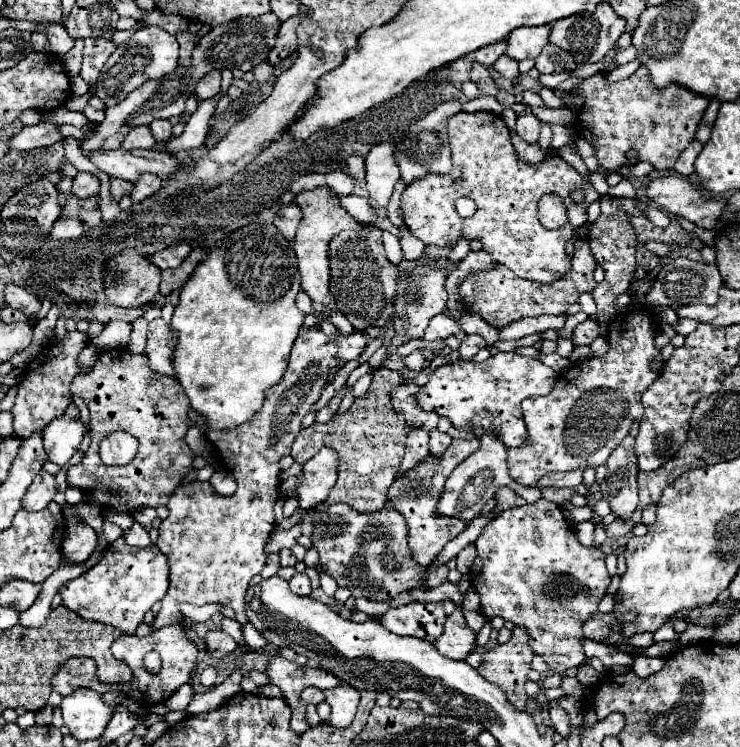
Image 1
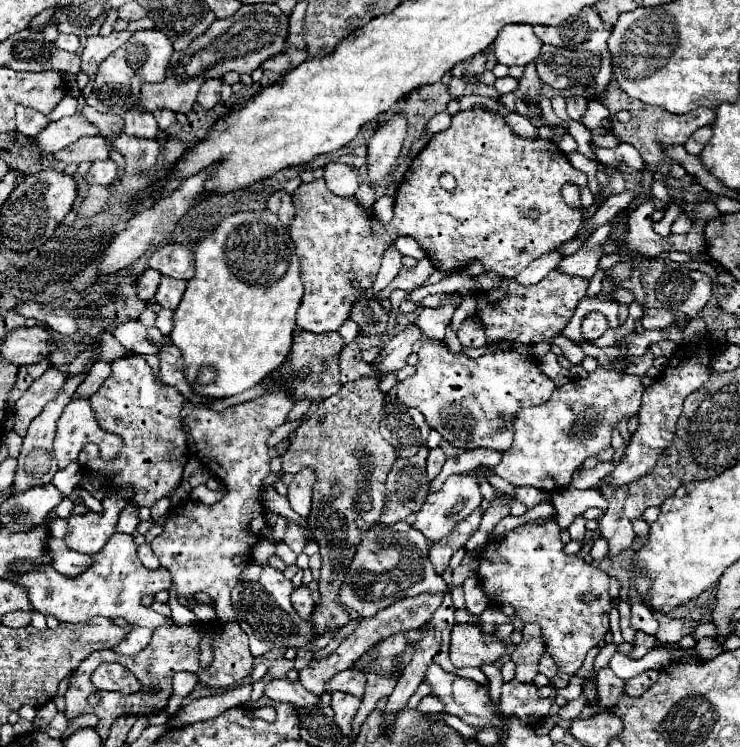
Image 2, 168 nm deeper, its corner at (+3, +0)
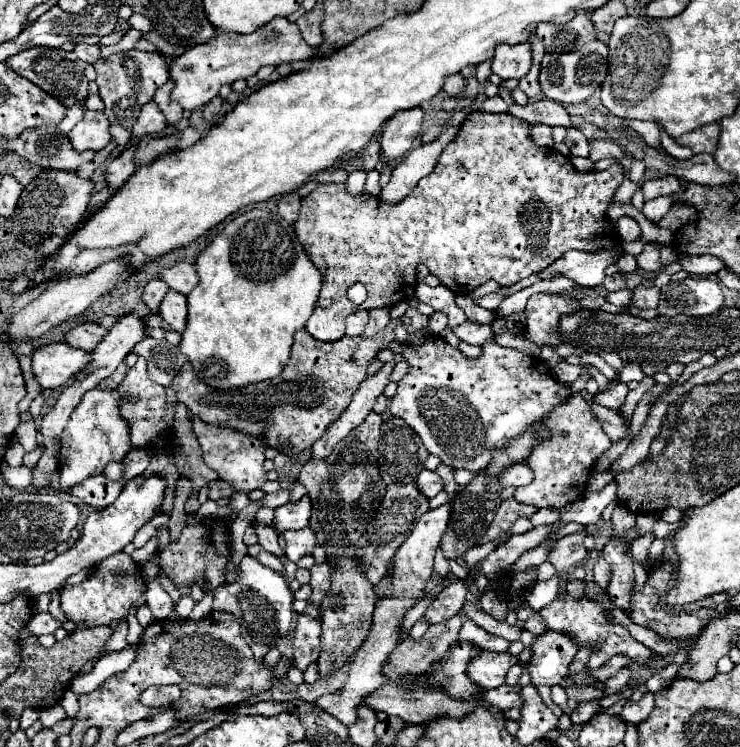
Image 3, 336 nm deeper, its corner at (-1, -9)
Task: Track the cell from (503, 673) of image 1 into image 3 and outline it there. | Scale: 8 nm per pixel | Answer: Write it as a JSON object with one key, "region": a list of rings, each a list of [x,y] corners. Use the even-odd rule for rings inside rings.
{"region":[[[549,630],[535,636],[531,648],[533,654],[527,664],[527,670],[531,674],[531,684],[533,686],[561,684],[561,680],[567,676],[567,666],[577,654],[575,642],[569,640],[567,636],[561,636],[559,632]]]}

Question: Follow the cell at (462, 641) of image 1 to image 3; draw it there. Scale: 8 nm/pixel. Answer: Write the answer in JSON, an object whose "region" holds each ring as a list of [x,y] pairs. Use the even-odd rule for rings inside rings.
{"region":[[[477,648],[477,656],[473,656],[467,666],[467,674],[481,688],[499,688],[513,664],[519,664],[517,656]]]}

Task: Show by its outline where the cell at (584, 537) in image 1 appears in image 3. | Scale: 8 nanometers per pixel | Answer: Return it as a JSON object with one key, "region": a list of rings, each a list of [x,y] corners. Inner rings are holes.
{"region":[[[555,574],[553,578],[549,578],[545,582],[537,582],[531,588],[531,592],[527,594],[527,604],[537,612],[543,606],[547,606],[549,602],[553,602],[557,596],[557,590],[559,590],[559,580],[561,580],[559,574]]]}

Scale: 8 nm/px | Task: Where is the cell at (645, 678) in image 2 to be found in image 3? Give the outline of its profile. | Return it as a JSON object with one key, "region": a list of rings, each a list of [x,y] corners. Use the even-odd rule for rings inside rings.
{"region":[[[647,692],[641,696],[641,700],[633,702],[633,700],[627,700],[623,710],[621,710],[621,718],[625,722],[631,722],[631,724],[639,724],[643,722],[651,710],[653,710],[653,700],[655,700],[655,694],[653,692]]]}

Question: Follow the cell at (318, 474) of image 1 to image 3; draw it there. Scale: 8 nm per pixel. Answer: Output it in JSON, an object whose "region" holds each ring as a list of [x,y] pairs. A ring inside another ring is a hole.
{"region":[[[303,496],[303,500],[289,502],[275,510],[275,526],[279,532],[283,530],[301,530],[307,526],[311,516],[311,500]]]}

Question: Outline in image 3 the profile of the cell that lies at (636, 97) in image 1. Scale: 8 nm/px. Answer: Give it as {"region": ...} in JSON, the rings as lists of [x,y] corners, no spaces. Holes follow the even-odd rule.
{"region":[[[713,122],[713,124],[705,124],[703,128],[697,128],[695,132],[687,132],[683,136],[679,136],[679,140],[675,140],[675,142],[679,146],[691,148],[695,154],[699,154],[699,152],[713,154],[717,140],[719,140],[719,132],[721,132],[721,126],[717,122]]]}

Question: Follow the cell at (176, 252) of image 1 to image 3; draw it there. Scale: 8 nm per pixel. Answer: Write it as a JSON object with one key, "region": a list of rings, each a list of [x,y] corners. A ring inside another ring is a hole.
{"region":[[[177,262],[175,266],[165,268],[159,274],[159,278],[163,278],[171,290],[181,292],[181,294],[189,294],[199,282],[195,266],[189,264],[189,262]]]}

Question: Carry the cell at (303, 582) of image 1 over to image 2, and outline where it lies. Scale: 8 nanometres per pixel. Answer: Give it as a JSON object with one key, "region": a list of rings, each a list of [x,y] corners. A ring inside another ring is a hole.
{"region":[[[301,585],[299,589],[293,591],[293,595],[291,595],[291,603],[293,603],[295,611],[299,613],[299,617],[301,617],[303,621],[311,619],[311,613],[313,613],[315,603],[313,603],[313,599],[311,599],[311,591],[309,591],[305,585]]]}

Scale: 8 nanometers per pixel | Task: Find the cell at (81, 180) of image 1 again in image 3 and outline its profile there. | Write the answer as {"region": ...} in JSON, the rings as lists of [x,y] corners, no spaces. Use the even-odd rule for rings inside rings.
{"region":[[[129,146],[125,148],[115,160],[111,160],[111,164],[107,166],[105,172],[105,180],[113,190],[119,190],[135,172],[135,164],[133,164],[133,152],[135,148]]]}

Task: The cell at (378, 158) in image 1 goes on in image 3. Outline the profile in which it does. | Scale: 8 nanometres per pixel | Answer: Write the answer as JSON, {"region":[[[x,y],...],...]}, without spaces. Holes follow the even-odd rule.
{"region":[[[421,108],[397,112],[391,120],[385,122],[385,128],[379,136],[381,156],[385,158],[385,162],[395,162],[411,150],[415,138],[421,134],[421,122]]]}

